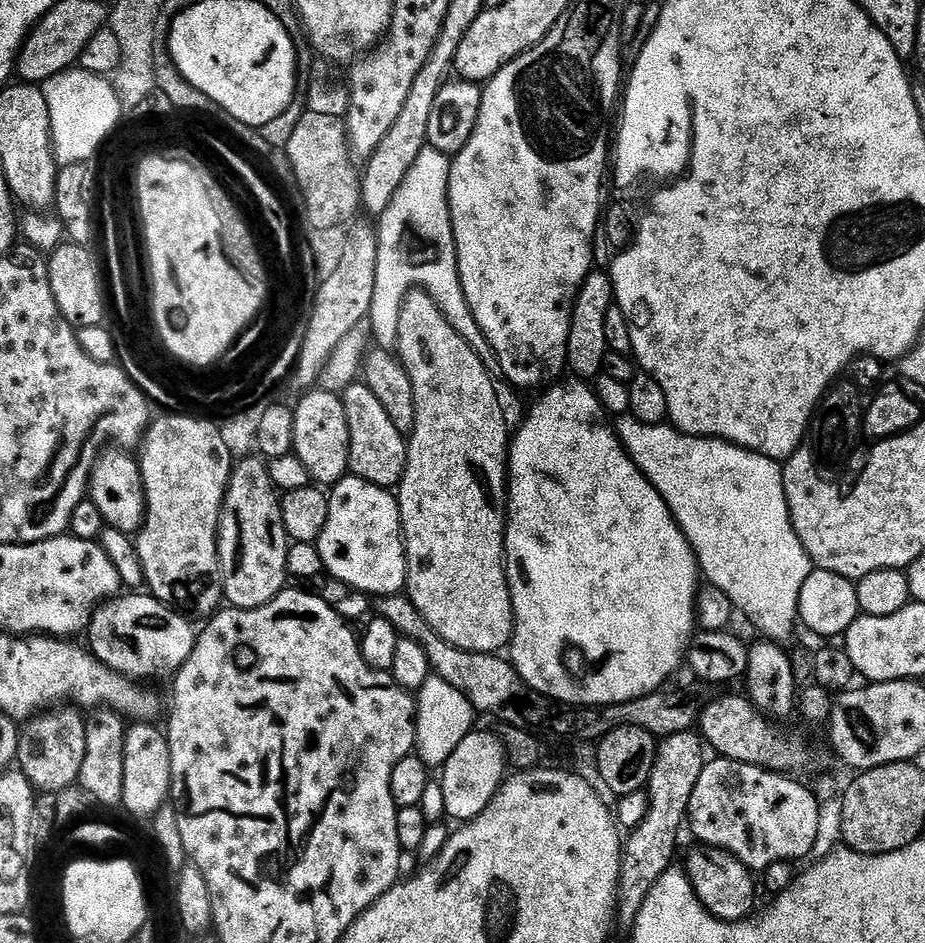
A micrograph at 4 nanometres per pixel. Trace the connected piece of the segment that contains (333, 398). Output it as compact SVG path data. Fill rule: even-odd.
M308 390L301 396L304 397L294 404L292 452L300 459L302 466L306 466L309 477L317 485L334 485L343 476L349 475L349 430L344 401L337 393L323 390ZM312 454L318 454L314 464Z

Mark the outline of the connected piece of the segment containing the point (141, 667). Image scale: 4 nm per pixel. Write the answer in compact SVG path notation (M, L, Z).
M121 594L101 603L91 613L86 629L87 647L110 670L130 680L152 682L148 680L155 676L171 677L190 658L198 635L180 612L183 611L163 604L150 594Z

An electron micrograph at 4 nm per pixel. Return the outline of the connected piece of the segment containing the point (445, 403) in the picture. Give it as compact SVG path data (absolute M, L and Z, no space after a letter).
M419 286L404 293L404 303L400 305L398 314L394 348L414 386L414 430L407 437L408 461L404 477L400 479L398 485L400 531L404 533L404 553L408 563L406 595L409 600L414 602L414 606L422 614L422 618L426 618L426 622L430 622L434 631L442 638L446 638L448 644L471 652L499 653L509 647L514 623L512 595L508 589L508 575L504 569L504 525L506 523L506 481L508 479L510 428L508 432L508 424L504 421L504 408L500 405L500 396L496 393L495 382L492 381L495 380L493 373L486 370L482 358L478 358L478 354L470 346L470 342L466 342L466 338L462 338L462 334L458 334L458 330L454 330L454 326L450 326L450 322L444 317L440 307Z

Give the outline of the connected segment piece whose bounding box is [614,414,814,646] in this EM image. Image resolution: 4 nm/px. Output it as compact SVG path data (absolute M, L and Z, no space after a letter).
M631 414L621 415L614 424L616 437L620 444L628 451L629 458L642 470L642 474L658 490L658 494L666 502L666 506L672 511L672 517L676 520L676 525L684 532L684 537L688 539L688 544L692 547L692 552L696 555L696 563L703 579L707 583L713 584L726 598L730 598L733 609L740 612L757 628L761 637L767 638L775 644L787 645L787 640L792 636L792 628L788 624L796 624L799 617L799 592L803 583L810 576L814 569L812 559L806 554L802 542L792 525L792 519L788 513L788 503L786 502L786 490L784 489L784 470L777 461L771 460L769 456L763 456L757 452L751 452L749 448L740 448L728 440L715 440L712 436L691 436L685 432L679 432L671 423L647 424L636 419Z

